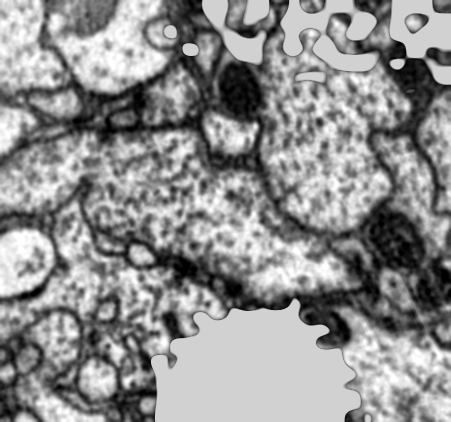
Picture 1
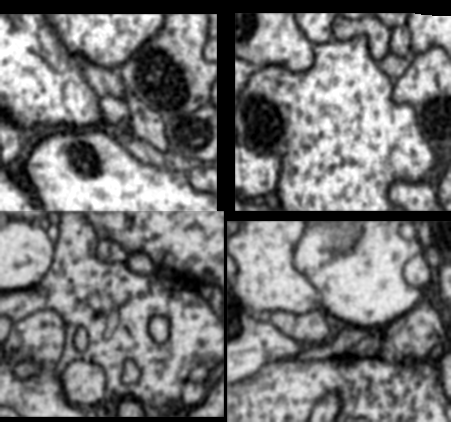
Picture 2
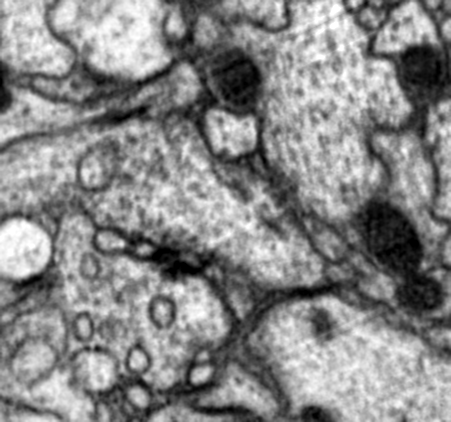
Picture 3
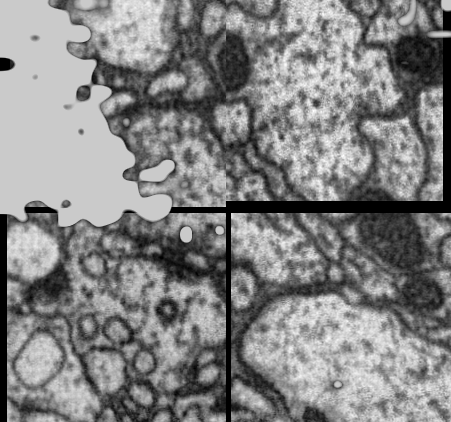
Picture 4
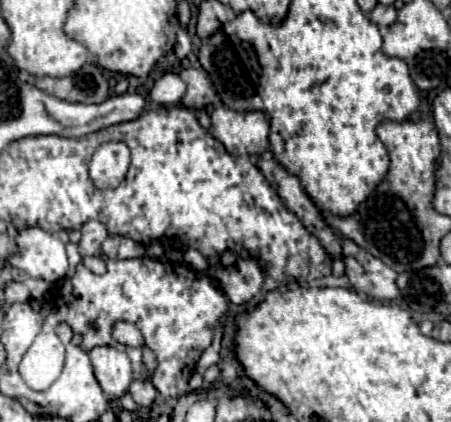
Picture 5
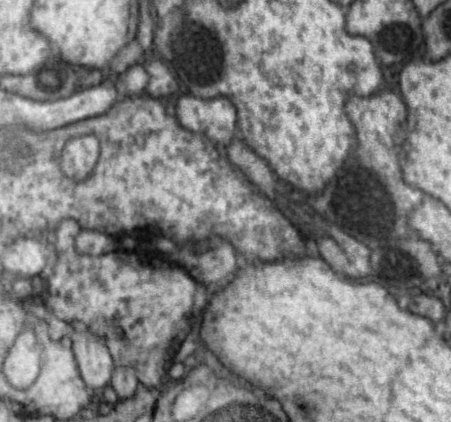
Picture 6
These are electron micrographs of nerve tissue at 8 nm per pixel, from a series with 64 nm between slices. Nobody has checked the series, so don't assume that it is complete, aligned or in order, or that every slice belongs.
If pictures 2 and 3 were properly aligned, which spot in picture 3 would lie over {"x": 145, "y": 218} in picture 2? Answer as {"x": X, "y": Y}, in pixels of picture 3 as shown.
{"x": 142, "y": 204}

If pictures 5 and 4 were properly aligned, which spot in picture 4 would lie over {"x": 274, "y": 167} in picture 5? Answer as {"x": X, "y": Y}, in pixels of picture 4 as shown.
{"x": 257, "y": 155}

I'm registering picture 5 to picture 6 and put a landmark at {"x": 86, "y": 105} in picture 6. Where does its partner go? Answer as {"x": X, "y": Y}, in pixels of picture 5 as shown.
{"x": 121, "y": 110}

